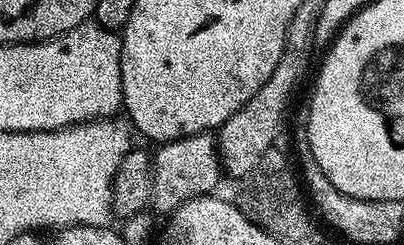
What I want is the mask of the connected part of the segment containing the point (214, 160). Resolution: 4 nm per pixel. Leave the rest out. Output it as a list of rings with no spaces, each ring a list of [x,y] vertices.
[[[199,134],[197,136],[185,136],[179,140],[168,140],[161,145],[157,153],[153,153],[154,181],[152,182],[152,194],[150,204],[158,212],[169,214],[175,212],[181,204],[188,202],[197,196],[209,196],[215,191],[218,184],[218,176],[223,175],[222,166],[218,158],[218,146],[215,137],[210,134]]]

